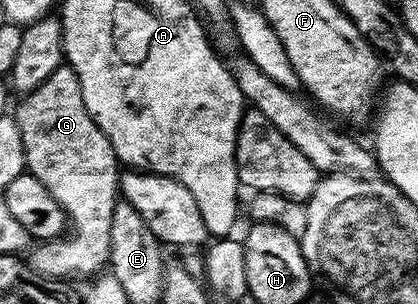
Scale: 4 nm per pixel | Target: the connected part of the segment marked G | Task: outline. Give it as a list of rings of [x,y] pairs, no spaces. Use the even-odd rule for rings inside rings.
[[[64,65],[49,73],[49,77],[45,77],[45,81],[37,85],[37,89],[22,96],[21,102],[23,104],[17,110],[17,118],[27,153],[27,171],[37,177],[37,181],[41,181],[41,185],[45,185],[49,193],[53,193],[69,220],[69,234],[40,242],[36,246],[39,248],[29,255],[29,262],[35,270],[52,279],[76,281],[79,278],[82,280],[84,277],[94,277],[109,263],[109,233],[113,225],[115,200],[120,198],[121,164],[115,157],[113,145],[109,145],[109,137],[105,137],[93,117],[89,117],[89,109],[85,109],[85,97],[81,97],[81,81],[71,66]]]

